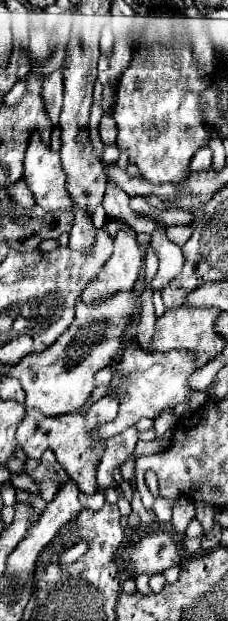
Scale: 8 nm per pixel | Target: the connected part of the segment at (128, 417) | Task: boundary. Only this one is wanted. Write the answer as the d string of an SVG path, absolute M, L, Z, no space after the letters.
M129 345L117 359L117 373L111 379L109 397L119 399L119 415L103 423L99 429L91 431L93 439L109 439L119 435L127 427L133 427L143 417L157 417L165 407L175 407L191 397L191 389L187 387L189 375L195 371L195 359L187 351L167 351L167 353L147 353L139 345Z

